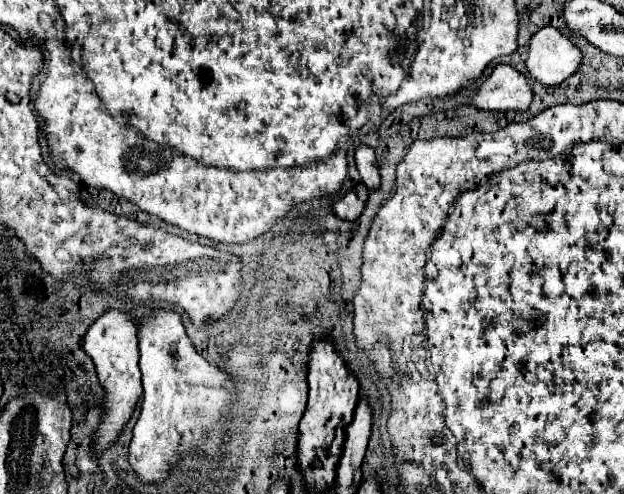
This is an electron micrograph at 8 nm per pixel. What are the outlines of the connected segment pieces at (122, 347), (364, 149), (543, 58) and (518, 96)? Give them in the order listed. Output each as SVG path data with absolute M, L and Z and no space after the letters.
M111 308L103 316L99 316L87 330L83 338L85 352L93 358L99 382L105 388L105 414L99 424L95 436L95 450L101 452L103 448L111 446L117 440L117 434L131 418L137 398L141 396L141 372L139 372L139 348L137 348L137 326L133 316L125 310Z
M359 146L355 150L355 164L359 168L361 180L367 188L377 188L379 186L379 172L377 172L377 162L375 162L375 152L369 146Z
M545 26L529 40L525 64L533 80L557 86L579 68L581 52L557 28Z
M497 64L493 74L477 88L469 100L479 110L527 110L533 98L533 90L525 76L507 64Z

